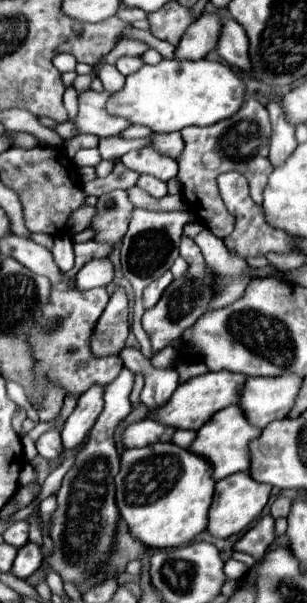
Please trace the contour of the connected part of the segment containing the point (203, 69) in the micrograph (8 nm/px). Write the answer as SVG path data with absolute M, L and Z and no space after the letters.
M162 60L156 66L144 64L138 72L126 76L120 92L112 94L106 110L112 116L126 118L132 124L148 126L152 132L180 132L186 126L210 126L236 114L244 102L246 86L222 62Z

